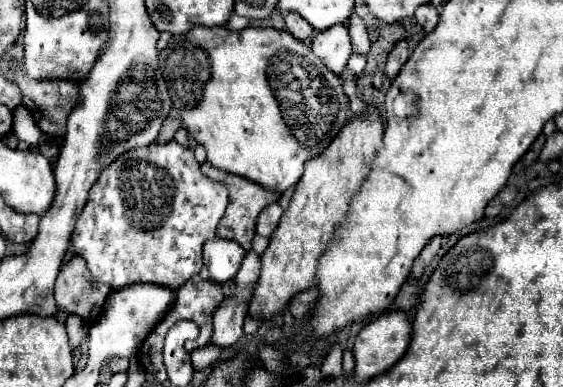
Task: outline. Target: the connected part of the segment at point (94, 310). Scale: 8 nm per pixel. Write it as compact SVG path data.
M73 256L65 262L55 282L55 300L59 308L85 320L95 320L101 314L109 292L105 284L93 284L93 276L81 256Z

